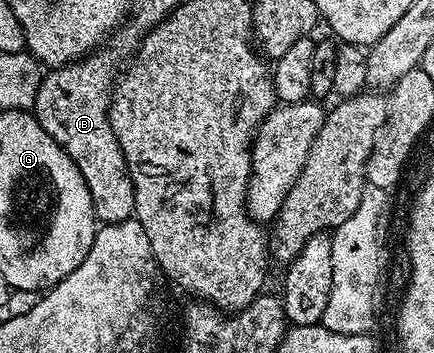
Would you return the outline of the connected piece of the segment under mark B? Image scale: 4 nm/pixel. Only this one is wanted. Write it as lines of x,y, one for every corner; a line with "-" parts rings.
98,48
71,65
50,68
41,78
31,112
83,175
98,222
119,223
134,216
135,191
109,122
109,99
119,76
119,65
117,69
112,51
105,48

